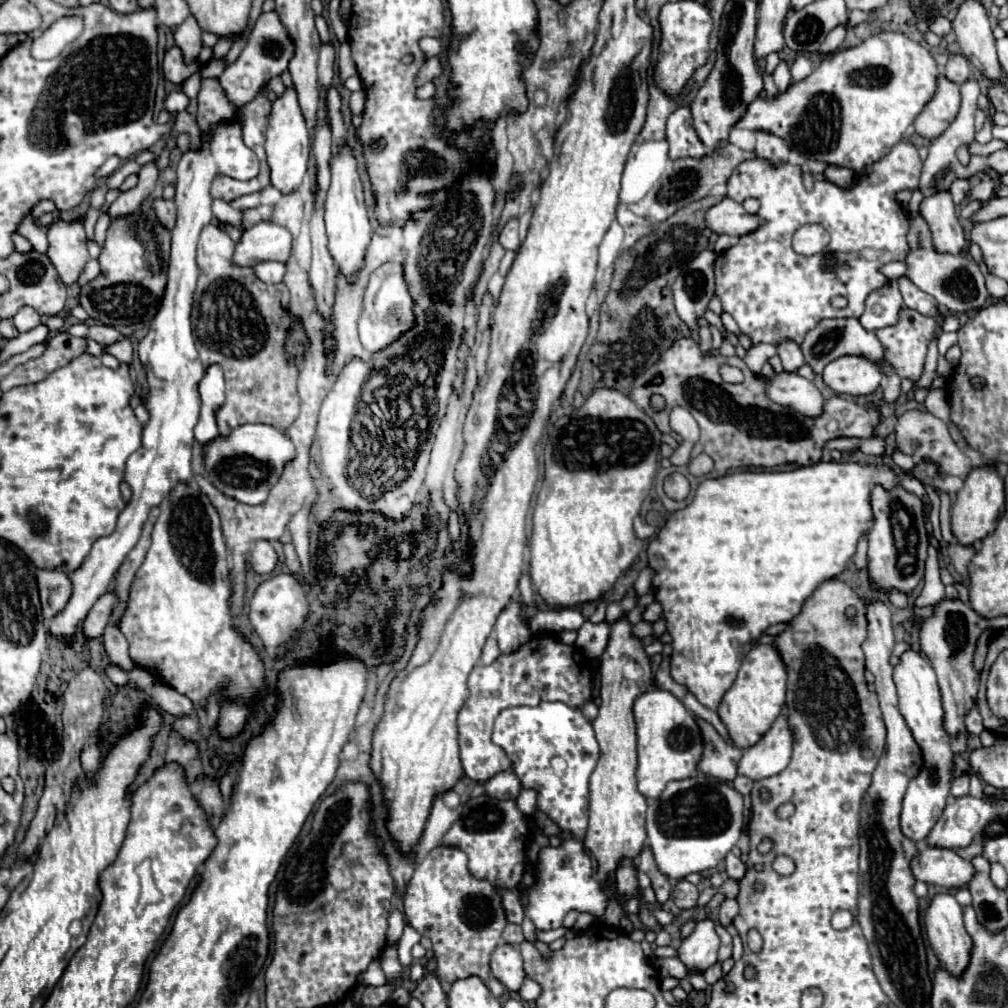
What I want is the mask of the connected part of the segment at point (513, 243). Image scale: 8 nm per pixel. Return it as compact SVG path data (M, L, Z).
M511 218L505 228L499 234L499 242L505 250L517 250L521 240L519 240L519 218Z

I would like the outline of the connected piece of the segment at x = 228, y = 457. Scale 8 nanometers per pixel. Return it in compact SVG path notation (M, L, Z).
M243 424L233 428L227 436L217 436L203 448L203 466L211 484L225 496L243 504L263 504L269 490L277 484L283 464L295 458L291 440L267 424Z

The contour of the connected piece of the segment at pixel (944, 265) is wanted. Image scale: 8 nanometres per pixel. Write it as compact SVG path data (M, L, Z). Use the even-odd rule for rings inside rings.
M921 214L909 220L909 232L907 232L907 242L909 242L909 252L907 258L903 260L907 266L905 276L919 286L923 292L931 294L939 306L945 306L953 314L963 314L963 312L975 312L985 306L989 300L989 292L985 288L985 276L981 274L977 262L969 252L961 254L947 254L947 252L937 252L933 246L933 236L929 230L929 224Z

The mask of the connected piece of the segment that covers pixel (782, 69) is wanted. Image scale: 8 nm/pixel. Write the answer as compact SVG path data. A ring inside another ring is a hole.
M783 60L777 64L777 68L775 68L775 72L773 72L773 80L775 80L779 92L787 90L787 84L791 84L791 72L789 72L789 66L787 66Z

